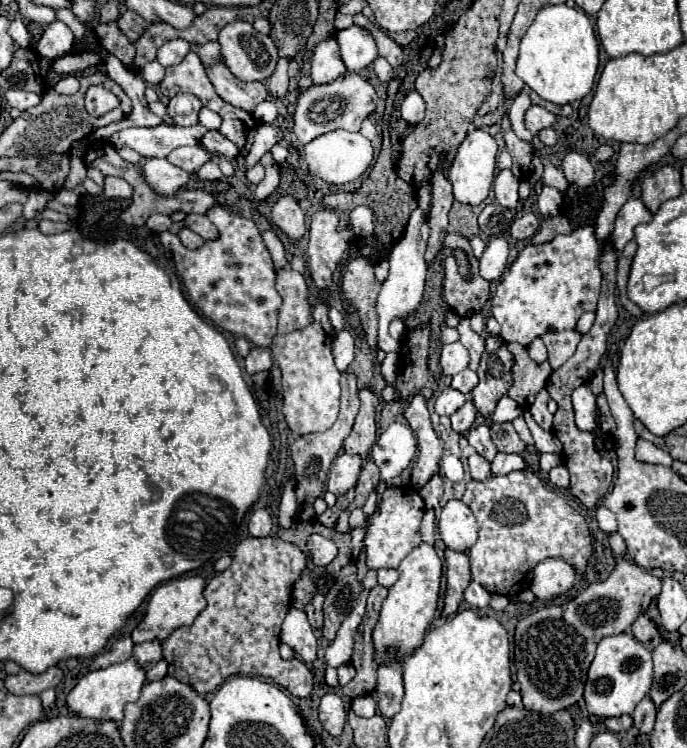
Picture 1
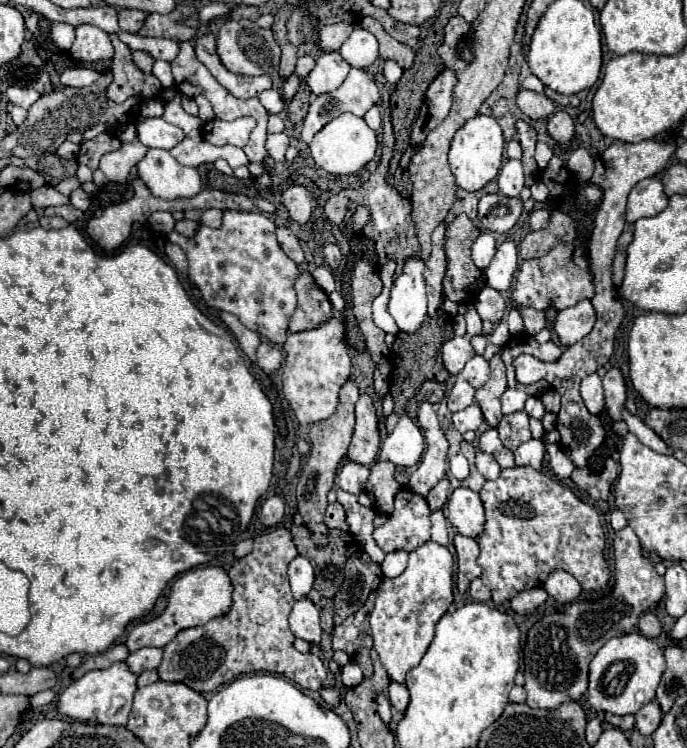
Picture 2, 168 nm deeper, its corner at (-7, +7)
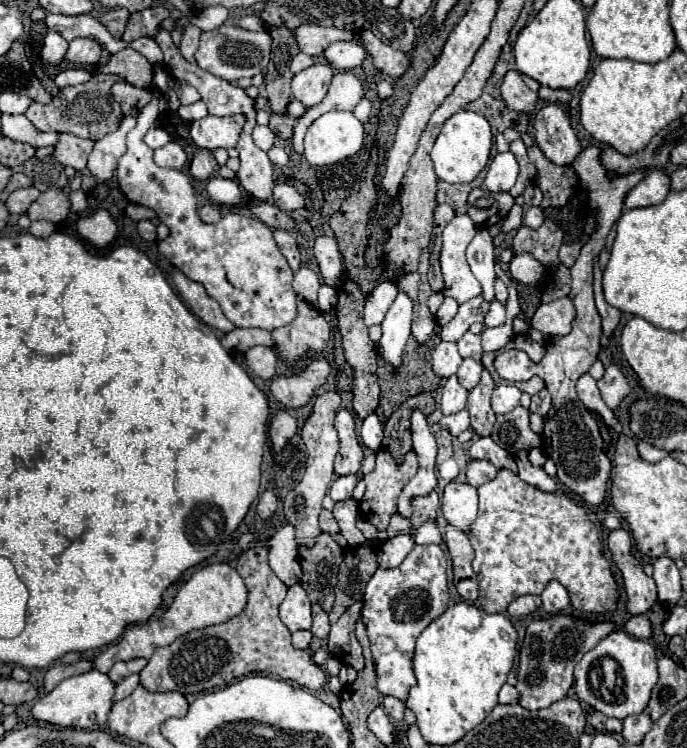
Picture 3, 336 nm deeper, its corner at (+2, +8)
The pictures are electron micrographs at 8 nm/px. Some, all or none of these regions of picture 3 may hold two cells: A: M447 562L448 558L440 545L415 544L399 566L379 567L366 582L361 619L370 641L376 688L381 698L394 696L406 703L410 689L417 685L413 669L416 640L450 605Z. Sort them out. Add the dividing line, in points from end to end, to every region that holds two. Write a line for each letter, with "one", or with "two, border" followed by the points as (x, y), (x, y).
A: one

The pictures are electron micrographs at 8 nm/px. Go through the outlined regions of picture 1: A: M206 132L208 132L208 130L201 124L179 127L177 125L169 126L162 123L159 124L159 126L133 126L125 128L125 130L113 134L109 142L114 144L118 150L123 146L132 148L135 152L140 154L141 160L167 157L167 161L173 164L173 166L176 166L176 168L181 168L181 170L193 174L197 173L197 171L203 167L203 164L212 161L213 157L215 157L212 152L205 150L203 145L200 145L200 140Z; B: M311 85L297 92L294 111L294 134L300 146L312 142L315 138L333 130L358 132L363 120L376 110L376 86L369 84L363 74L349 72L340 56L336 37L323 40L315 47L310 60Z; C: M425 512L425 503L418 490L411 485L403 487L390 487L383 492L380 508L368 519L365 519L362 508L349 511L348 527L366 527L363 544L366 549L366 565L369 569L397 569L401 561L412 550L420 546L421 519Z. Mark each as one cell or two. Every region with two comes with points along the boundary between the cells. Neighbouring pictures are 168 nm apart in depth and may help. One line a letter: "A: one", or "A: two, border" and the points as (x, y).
A: two, border (199, 145), (179, 145), (167, 156)
B: two, border (348, 73), (329, 83), (311, 84)
C: one

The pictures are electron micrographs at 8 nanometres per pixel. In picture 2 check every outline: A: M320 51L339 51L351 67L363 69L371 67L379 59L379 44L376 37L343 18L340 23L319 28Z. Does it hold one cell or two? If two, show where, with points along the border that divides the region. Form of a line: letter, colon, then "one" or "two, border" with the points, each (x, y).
A: two, border (356, 25), (343, 41), (339, 50)

